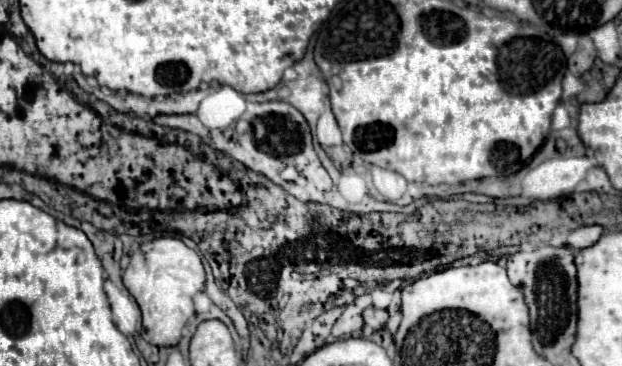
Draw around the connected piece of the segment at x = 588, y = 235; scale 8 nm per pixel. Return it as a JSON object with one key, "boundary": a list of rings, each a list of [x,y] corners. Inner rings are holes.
{"boundary":[[[585,225],[579,227],[577,231],[573,231],[567,237],[567,245],[573,245],[573,249],[583,249],[583,247],[591,247],[599,241],[599,237],[605,233],[603,225]]]}

